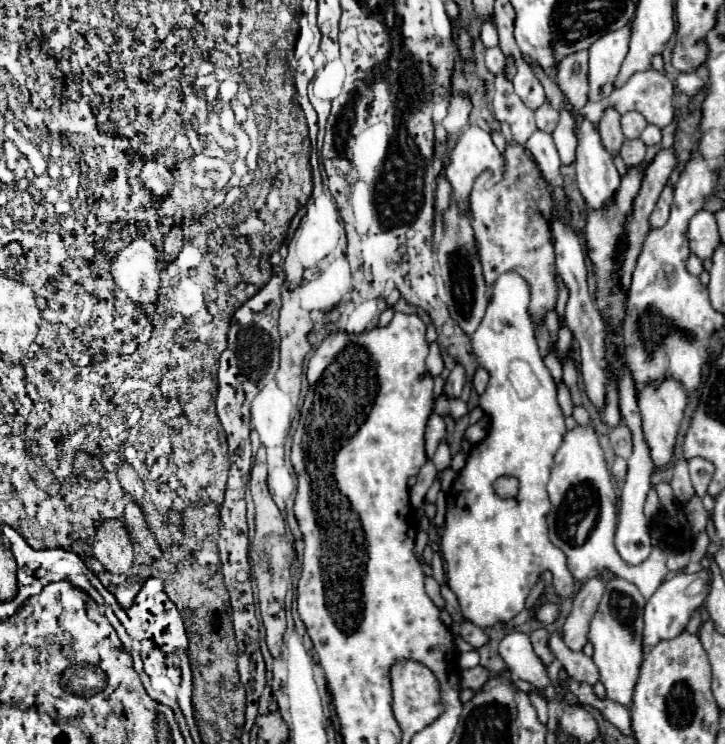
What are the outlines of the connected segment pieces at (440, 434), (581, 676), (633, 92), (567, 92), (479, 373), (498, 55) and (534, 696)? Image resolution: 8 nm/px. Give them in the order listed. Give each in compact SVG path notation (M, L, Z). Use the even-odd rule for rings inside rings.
M432 414L428 420L428 426L426 426L426 454L428 454L428 458L434 456L436 446L444 436L446 436L446 424L444 424L442 416Z
M554 632L550 636L550 648L556 654L556 658L564 664L564 670L568 672L568 676L572 676L572 678L576 678L580 682L586 682L590 686L600 682L600 672L598 672L596 664L592 662L592 658L568 650L568 646L562 642L560 634Z
M644 70L644 72L636 72L624 86L616 88L606 100L602 100L602 102L588 102L582 110L586 112L588 118L592 118L594 126L598 124L600 114L602 114L608 106L612 106L612 108L616 108L620 114L624 114L624 112L628 112L628 110L638 110L640 114L644 114L644 118L646 118L650 124L656 124L656 126L664 128L664 126L668 126L668 124L672 122L672 118L674 118L672 96L674 96L674 86L672 86L672 82L670 82L662 72L658 72L658 70Z
M580 50L560 60L560 74L556 78L560 90L574 108L582 108L588 102L588 52Z
M478 368L476 370L476 374L474 374L474 390L478 392L478 394L484 394L484 390L486 390L486 386L488 386L488 380L490 380L490 376L488 376L488 372L484 370L484 368Z
M494 46L494 48L486 50L486 66L494 74L498 74L498 72L502 72L506 68L506 58L504 58L500 46Z
M534 692L528 693L529 698L536 709L538 718L543 725L547 725L548 722L548 702L545 698Z

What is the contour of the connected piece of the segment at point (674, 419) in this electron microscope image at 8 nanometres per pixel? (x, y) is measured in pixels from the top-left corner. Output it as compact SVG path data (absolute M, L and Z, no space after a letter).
M664 378L660 384L648 384L638 394L644 436L650 446L650 456L652 456L654 466L666 466L672 460L676 432L678 432L678 426L680 426L680 420L684 414L686 400L688 400L688 396L686 396L682 382L678 382L674 378Z

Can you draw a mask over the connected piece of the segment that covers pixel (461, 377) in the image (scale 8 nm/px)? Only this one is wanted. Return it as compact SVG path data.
M456 364L454 370L450 372L448 380L446 380L446 386L444 386L444 392L452 398L458 398L462 394L462 388L464 388L464 382L466 382L466 370L464 366Z

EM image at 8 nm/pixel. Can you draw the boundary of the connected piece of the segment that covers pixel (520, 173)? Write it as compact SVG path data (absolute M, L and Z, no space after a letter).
M510 146L504 152L506 158L506 176L502 182L492 184L490 178L492 174L484 172L472 188L472 198L470 198L470 206L472 206L472 214L474 214L474 234L476 234L476 242L478 242L478 250L480 250L480 260L484 266L484 278L488 282L488 288L492 288L492 282L508 272L514 270L518 274L522 274L528 284L530 284L530 292L532 292L532 300L530 300L530 312L536 320L542 320L544 314L548 310L554 308L556 304L556 296L558 296L558 286L554 282L556 276L556 264L554 264L554 246L550 244L550 218L552 218L552 198L550 192L546 190L546 184L540 176L540 170L536 168L536 164L532 160L528 160L528 156L524 154L524 146Z

